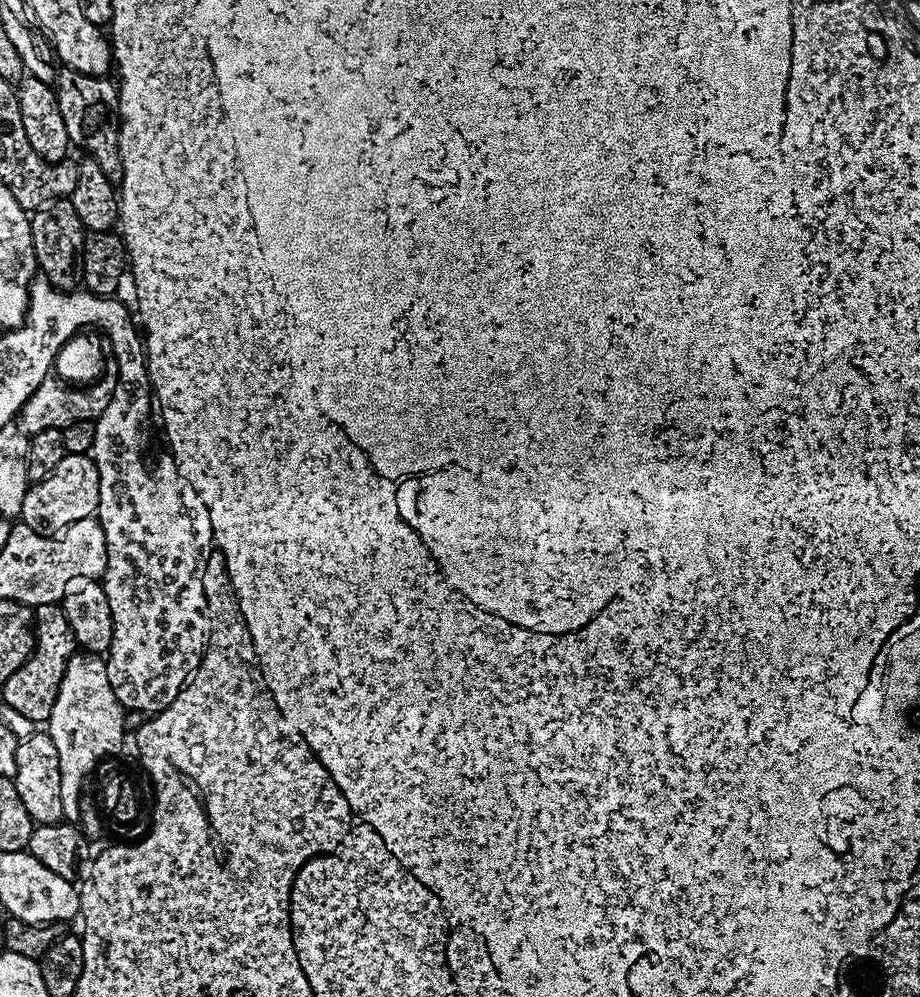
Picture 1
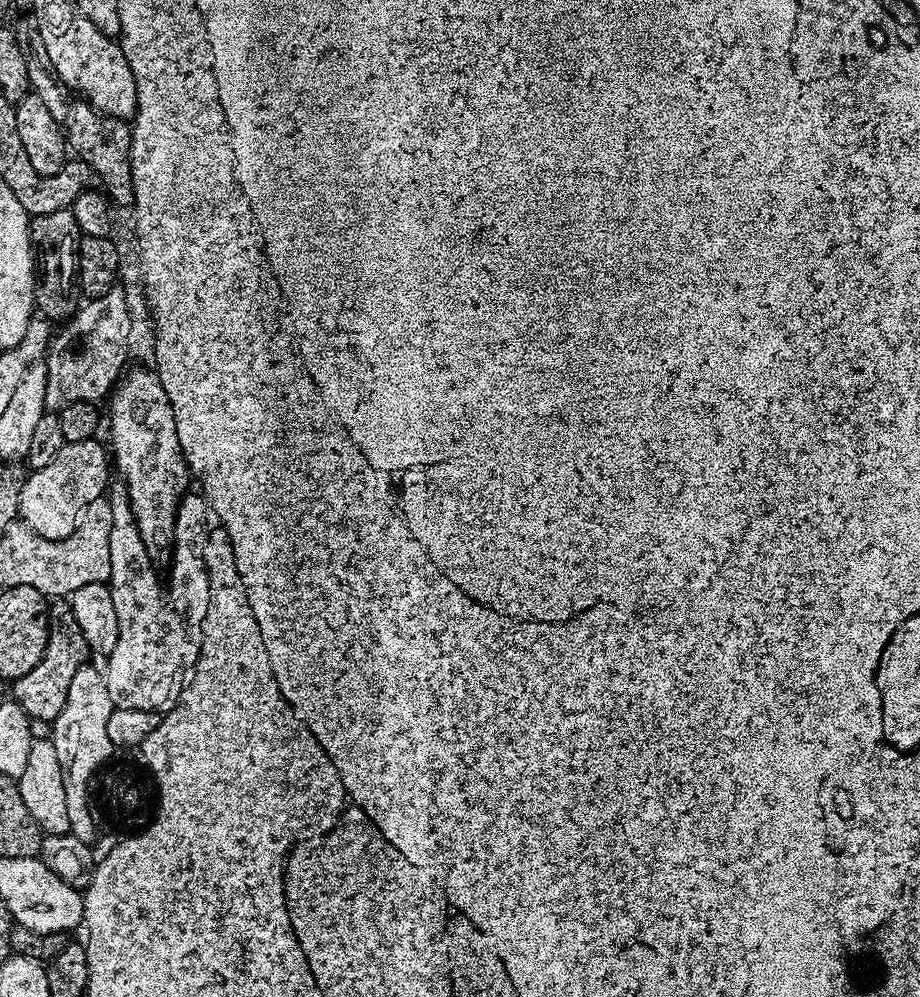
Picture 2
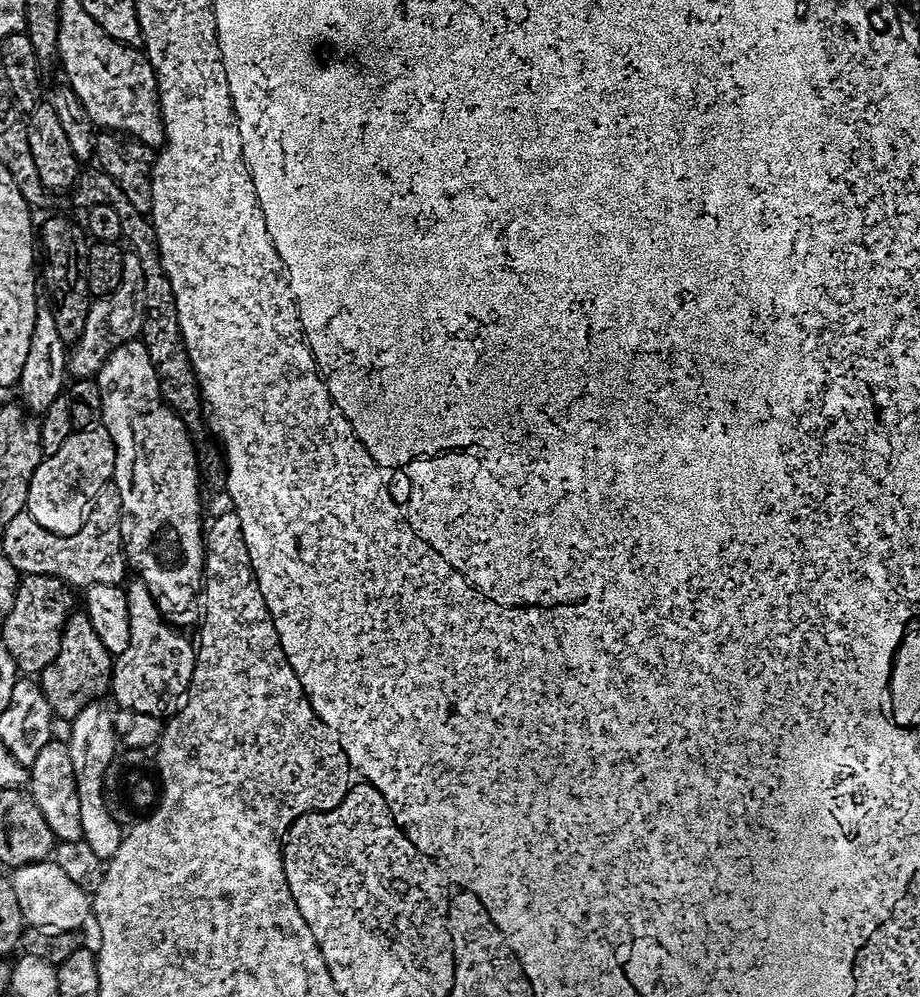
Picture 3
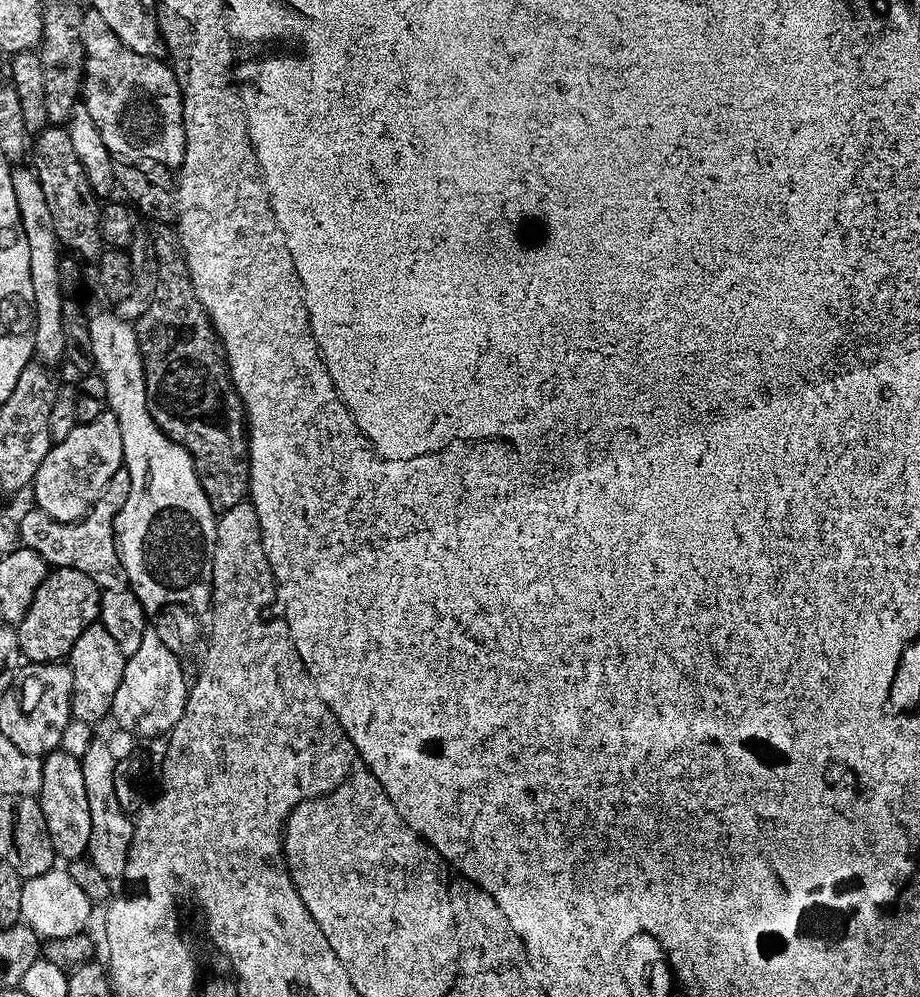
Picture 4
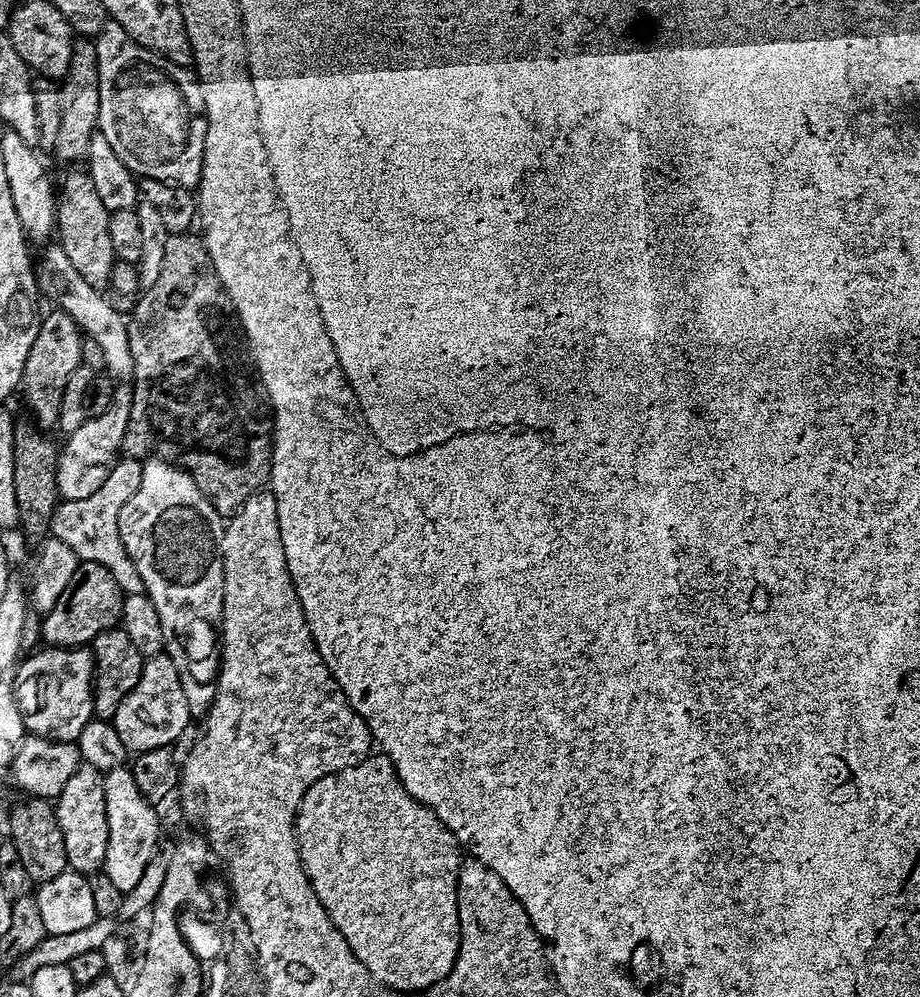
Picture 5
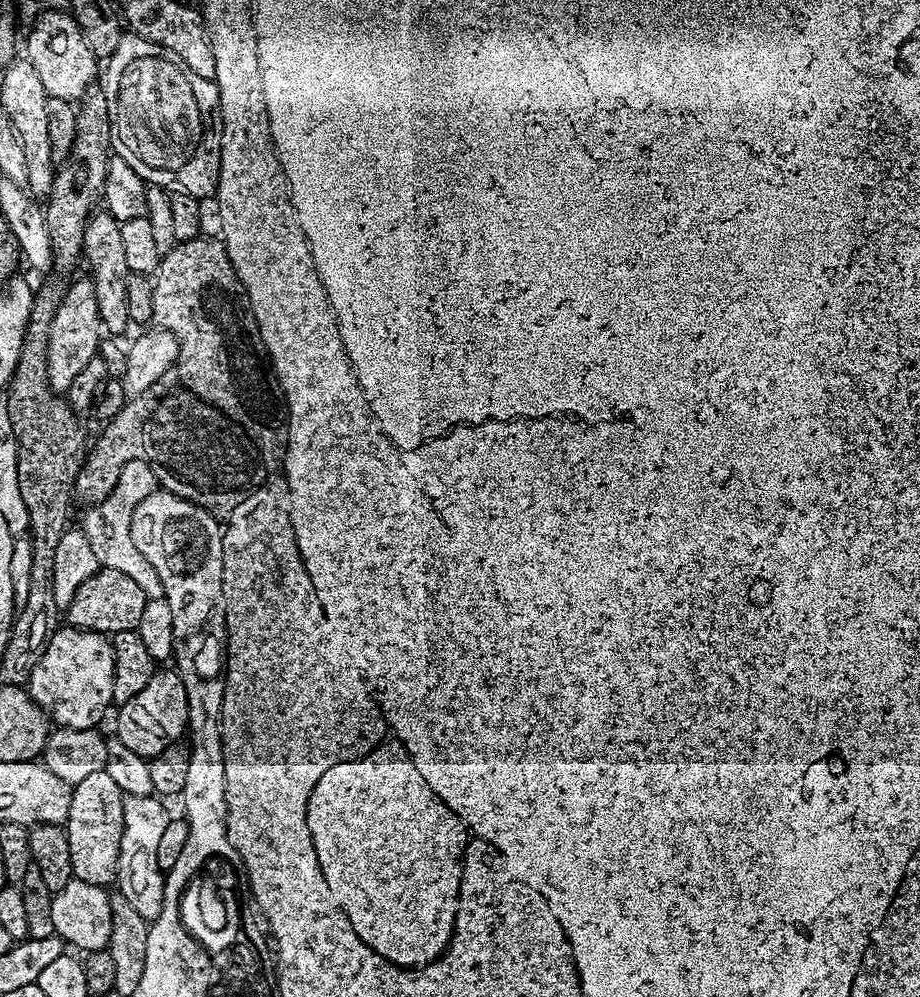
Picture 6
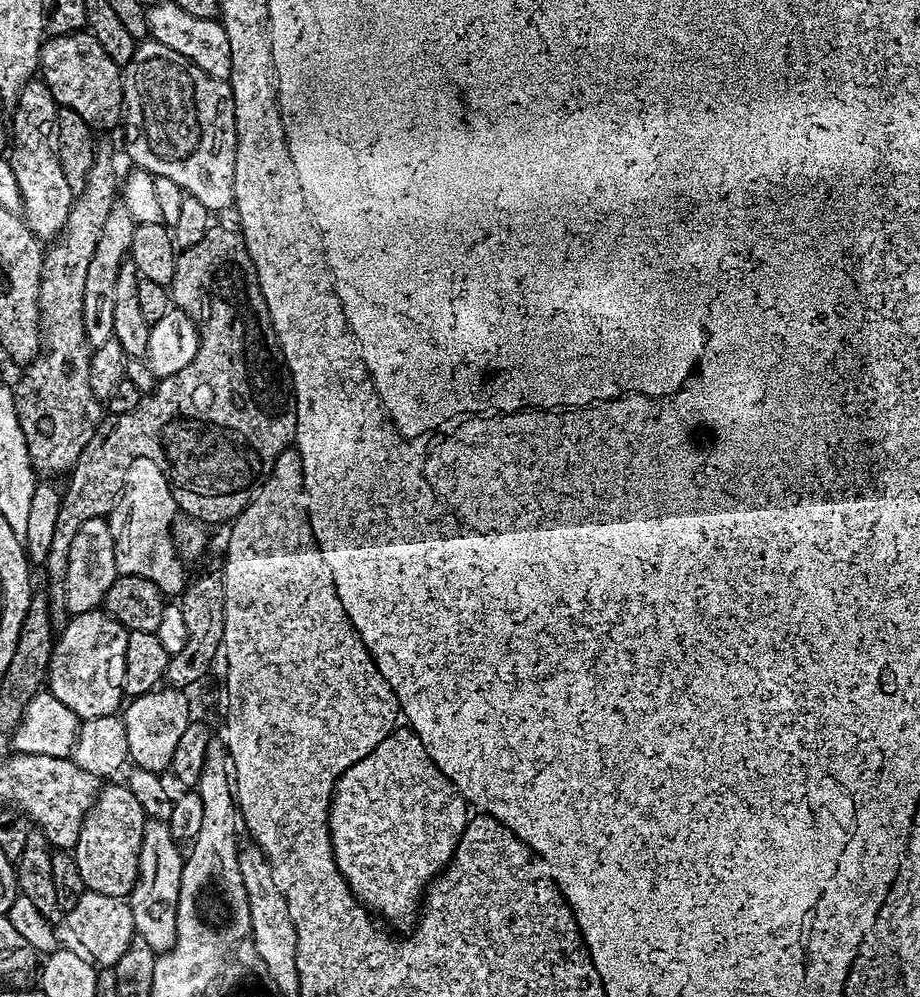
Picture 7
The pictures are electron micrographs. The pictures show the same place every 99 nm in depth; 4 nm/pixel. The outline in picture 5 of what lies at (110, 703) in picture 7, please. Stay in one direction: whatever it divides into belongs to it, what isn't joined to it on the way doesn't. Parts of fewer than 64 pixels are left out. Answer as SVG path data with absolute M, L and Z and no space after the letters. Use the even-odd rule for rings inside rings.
M44 646L41 649L41 652L34 653L25 664L23 661L14 672L16 675L14 691L20 717L24 720L25 729L33 736L44 736L47 740L76 742L83 728L94 718L92 682L96 675L96 663L92 660L91 651L84 646L78 648Z

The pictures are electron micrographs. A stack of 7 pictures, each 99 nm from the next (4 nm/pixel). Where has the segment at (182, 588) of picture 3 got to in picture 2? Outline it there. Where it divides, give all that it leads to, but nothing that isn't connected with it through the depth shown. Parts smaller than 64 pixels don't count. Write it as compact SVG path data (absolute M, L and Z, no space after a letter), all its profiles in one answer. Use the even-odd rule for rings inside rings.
M151 367L136 368L125 371L117 385L110 393L112 400L112 444L111 453L114 455L114 464L120 467L122 482L128 488L128 502L136 518L144 543L149 549L173 547L176 539L176 512L180 509L180 501L189 491L188 480L190 471L188 463L184 460L184 451L178 440L176 421L178 413L174 402L166 394L166 390L159 375Z

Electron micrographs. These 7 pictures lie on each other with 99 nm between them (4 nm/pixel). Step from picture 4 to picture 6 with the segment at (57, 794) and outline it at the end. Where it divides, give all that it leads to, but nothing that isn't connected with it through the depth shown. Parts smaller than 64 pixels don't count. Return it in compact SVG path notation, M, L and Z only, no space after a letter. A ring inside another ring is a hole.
M106 771L89 774L87 778L82 778L82 782L74 785L66 831L75 879L101 886L108 886L108 883L111 885L115 881L124 833L125 799L125 794Z

